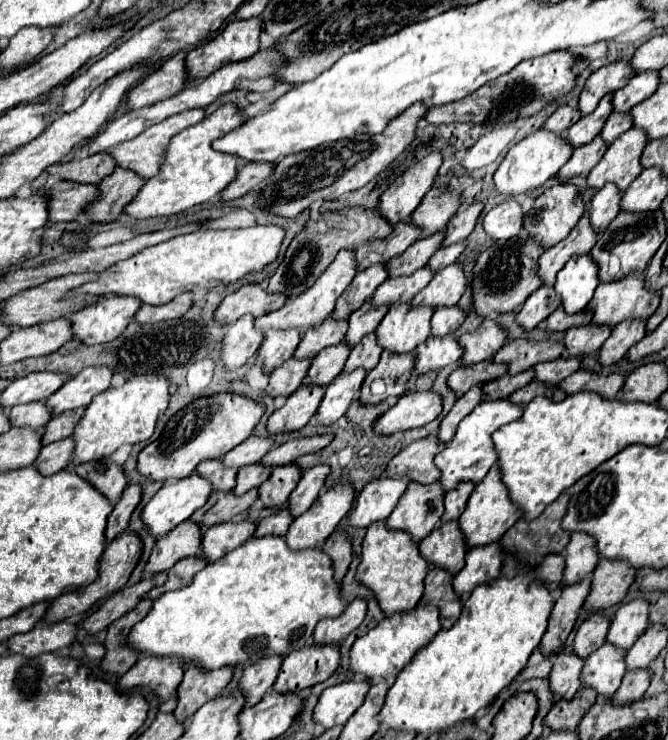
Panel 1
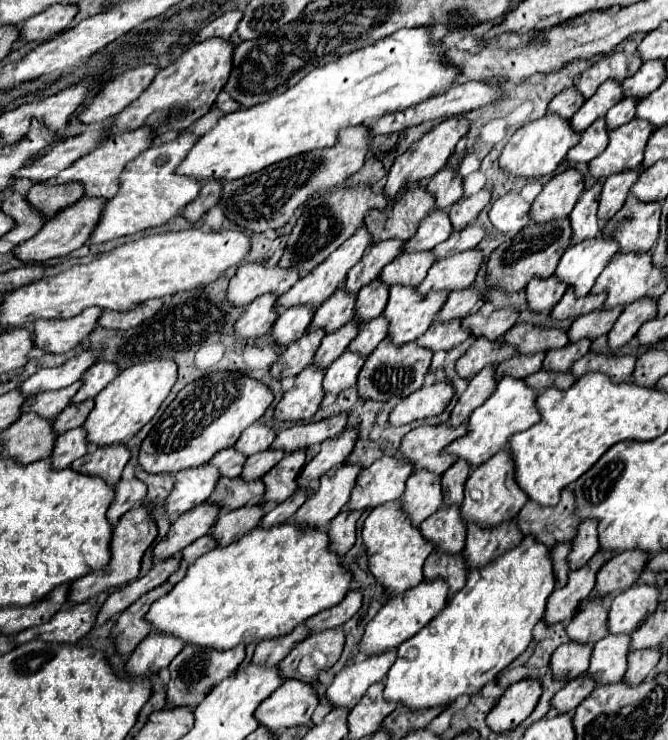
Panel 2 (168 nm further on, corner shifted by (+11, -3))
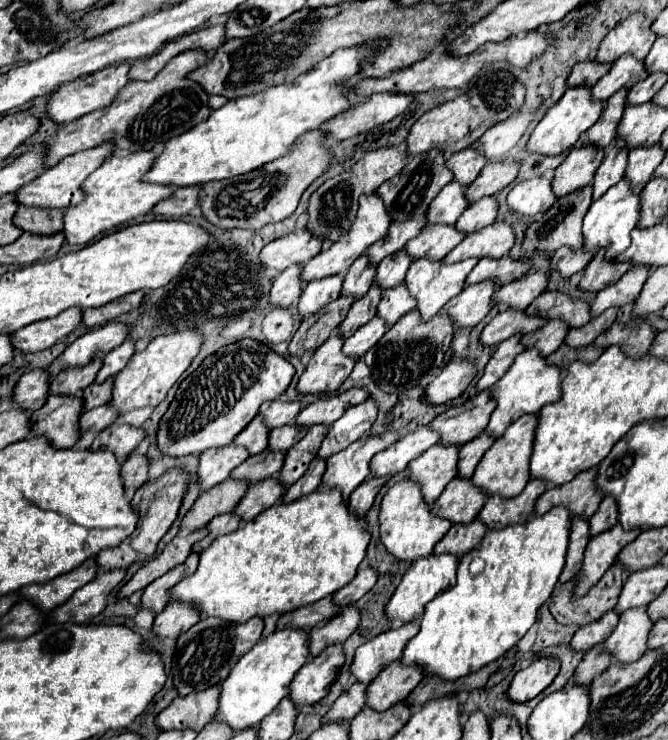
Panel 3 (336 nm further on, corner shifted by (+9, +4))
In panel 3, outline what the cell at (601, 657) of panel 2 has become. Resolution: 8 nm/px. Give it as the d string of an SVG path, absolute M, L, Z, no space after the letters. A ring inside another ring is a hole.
M631 608L621 614L619 624L611 636L603 642L605 652L609 652L617 662L631 664L643 656L647 650L647 634L651 630L651 620L645 608Z

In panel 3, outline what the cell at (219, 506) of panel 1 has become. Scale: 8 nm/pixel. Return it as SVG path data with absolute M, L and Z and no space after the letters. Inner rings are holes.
M261 452L257 456L249 456L243 464L239 464L233 472L231 478L233 480L245 480L249 484L261 482L265 478L273 478L279 474L281 466L283 466L283 452Z

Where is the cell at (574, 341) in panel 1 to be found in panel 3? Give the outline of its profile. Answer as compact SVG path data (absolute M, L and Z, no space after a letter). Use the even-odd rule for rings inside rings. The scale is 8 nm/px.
M631 268L617 284L603 288L595 296L595 300L591 304L591 314L599 316L603 310L607 310L611 306L621 308L625 304L631 304L639 296L647 276L649 276L649 268Z

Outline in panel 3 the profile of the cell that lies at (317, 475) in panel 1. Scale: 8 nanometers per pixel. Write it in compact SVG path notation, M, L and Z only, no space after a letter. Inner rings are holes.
M365 400L353 408L349 408L327 432L317 458L329 458L339 450L345 450L349 444L359 440L363 434L369 432L371 424L377 418L377 406L373 400Z

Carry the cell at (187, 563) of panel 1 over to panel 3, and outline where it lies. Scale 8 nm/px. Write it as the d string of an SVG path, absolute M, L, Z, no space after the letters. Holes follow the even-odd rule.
M231 512L229 514L221 514L221 516L215 516L209 524L207 524L207 536L201 540L201 542L197 542L195 546L193 546L193 552L203 552L215 538L219 538L221 534L227 534L227 532L233 532L233 530L237 530L239 528L239 518L237 516L233 516Z

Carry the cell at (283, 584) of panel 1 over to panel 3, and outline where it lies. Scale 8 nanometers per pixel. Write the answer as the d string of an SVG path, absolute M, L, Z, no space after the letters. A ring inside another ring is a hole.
M317 490L289 504L275 504L235 532L213 540L213 544L201 552L199 568L195 570L195 574L173 586L169 590L169 596L175 602L191 604L203 616L215 616L225 622L243 624L253 616L281 616L301 606L313 604L325 596L331 596L339 588L349 584L357 574L357 566L365 558L367 544L369 532L363 530L359 518L349 514L339 490Z

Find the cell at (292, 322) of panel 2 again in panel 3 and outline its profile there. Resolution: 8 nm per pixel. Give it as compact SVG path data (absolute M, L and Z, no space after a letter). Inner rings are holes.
M337 274L337 276L329 276L325 280L315 280L315 282L307 284L303 288L299 304L297 304L299 316L305 318L309 314L315 314L321 308L325 308L327 304L331 304L331 300L337 300L339 292L341 292L341 282L343 282L343 276Z

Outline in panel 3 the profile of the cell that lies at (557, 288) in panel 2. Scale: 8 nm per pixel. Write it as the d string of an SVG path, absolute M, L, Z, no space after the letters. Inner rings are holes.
M559 248L551 256L551 270L557 270L561 278L571 278L573 274L581 272L591 258L593 258L593 252L587 252L585 248L579 248L579 250Z

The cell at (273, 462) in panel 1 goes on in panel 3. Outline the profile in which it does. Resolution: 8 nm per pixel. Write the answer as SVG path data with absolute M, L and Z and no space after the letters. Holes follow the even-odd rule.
M351 388L339 396L333 398L325 398L325 400L317 400L313 404L309 404L307 408L303 408L295 420L297 426L315 426L315 424L325 424L331 426L335 420L339 420L347 408L351 408L353 404L359 404L363 400L367 400L369 394L365 388Z

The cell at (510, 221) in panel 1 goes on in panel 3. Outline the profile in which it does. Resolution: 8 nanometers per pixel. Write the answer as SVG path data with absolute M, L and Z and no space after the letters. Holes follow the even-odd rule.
M531 178L519 182L507 196L507 206L511 212L519 216L533 218L539 212L547 212L555 202L555 194L551 192L551 180Z

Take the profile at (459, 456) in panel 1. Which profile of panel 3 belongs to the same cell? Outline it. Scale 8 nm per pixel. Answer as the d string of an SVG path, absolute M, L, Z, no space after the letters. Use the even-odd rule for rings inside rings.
M525 350L521 352L513 366L507 370L507 374L491 388L491 398L495 400L495 410L491 414L491 420L485 428L485 434L493 438L501 438L503 432L521 416L525 414L537 414L539 408L545 404L551 404L559 400L559 384L563 380L563 370L557 366L549 366L545 358L539 356L537 350Z

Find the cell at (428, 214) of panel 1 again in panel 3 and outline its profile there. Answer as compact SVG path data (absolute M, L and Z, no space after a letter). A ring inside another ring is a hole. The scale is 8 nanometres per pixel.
M471 148L455 152L447 162L447 168L453 172L455 182L465 184L465 188L479 176L481 168L487 164L487 158Z

